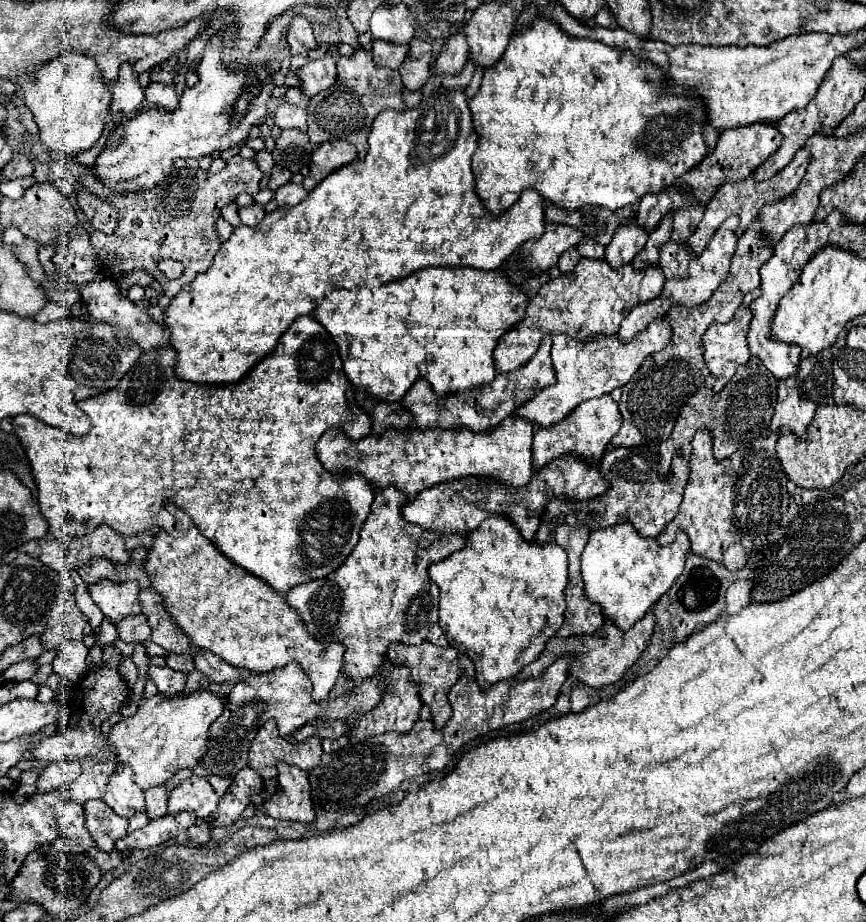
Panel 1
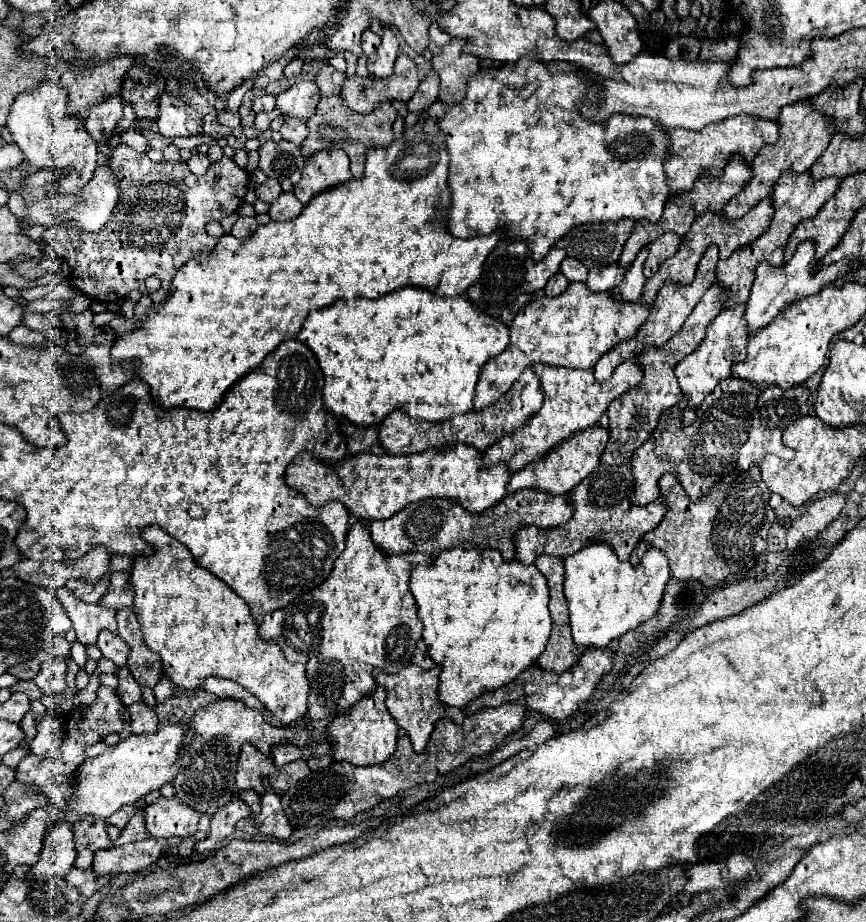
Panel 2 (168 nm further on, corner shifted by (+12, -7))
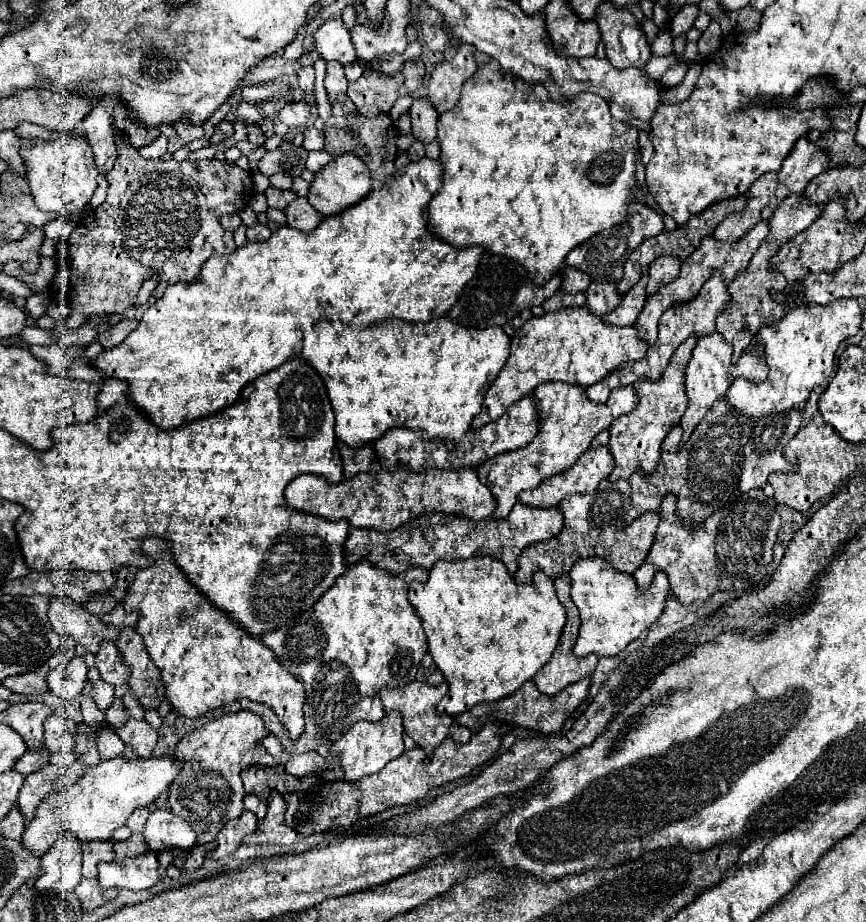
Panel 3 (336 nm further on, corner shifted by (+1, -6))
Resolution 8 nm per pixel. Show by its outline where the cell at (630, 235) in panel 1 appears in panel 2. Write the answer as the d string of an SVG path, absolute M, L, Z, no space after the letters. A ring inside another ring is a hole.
M609 264L605 268L593 268L589 272L589 280L587 280L587 288L593 292L607 292L615 286L619 286L625 278L625 268L621 268L619 264Z

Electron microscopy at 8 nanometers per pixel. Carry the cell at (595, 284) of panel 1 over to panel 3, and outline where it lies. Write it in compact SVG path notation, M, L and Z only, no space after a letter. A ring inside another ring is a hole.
M586 307L560 309L542 317L532 317L514 335L510 345L510 357L496 381L490 385L480 415L472 419L472 429L478 429L490 421L496 421L506 407L530 395L540 383L564 381L570 385L590 387L616 371L622 363L634 363L646 355L648 347L636 339L636 327L604 325L602 317L592 315Z

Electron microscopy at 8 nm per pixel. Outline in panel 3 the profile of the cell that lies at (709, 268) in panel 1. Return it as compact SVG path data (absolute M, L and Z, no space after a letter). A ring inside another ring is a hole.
M714 273L712 279L708 279L704 283L704 287L700 289L698 297L690 303L682 303L678 307L670 307L662 317L660 317L660 323L658 323L658 341L654 343L654 347L648 349L646 357L640 361L642 365L632 365L632 367L624 367L624 371L614 371L612 375L608 375L608 379L592 385L586 389L586 395L592 403L604 403L610 395L612 389L618 389L618 387L628 387L628 385L634 385L640 377L646 377L650 381L656 381L660 379L660 375L664 373L664 369L668 367L670 363L670 357L674 355L674 351L678 349L678 345L682 341L686 341L690 335L694 337L706 337L706 335L712 335L716 331L716 317L726 309L728 305L728 293L726 293L726 285L724 281L720 279L720 273Z

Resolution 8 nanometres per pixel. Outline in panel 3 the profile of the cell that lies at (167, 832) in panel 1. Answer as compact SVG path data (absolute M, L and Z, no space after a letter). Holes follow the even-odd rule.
M146 853L142 857L124 859L122 863L100 863L98 867L98 883L102 889L116 887L116 889L130 889L142 891L150 889L158 883L162 871L158 871L160 853Z

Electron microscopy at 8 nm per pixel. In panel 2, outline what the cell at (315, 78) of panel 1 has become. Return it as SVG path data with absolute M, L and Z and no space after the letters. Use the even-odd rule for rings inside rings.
M297 80L291 88L277 96L277 108L285 116L297 116L301 120L307 120L319 102L319 94L321 92L315 82Z

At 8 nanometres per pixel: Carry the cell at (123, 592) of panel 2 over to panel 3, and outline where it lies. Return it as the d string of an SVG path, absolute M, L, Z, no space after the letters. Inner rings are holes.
M122 605L114 607L114 611L110 613L110 625L112 627L118 627L118 629L124 629L124 627L134 627L136 625L136 615L128 615L124 611Z

